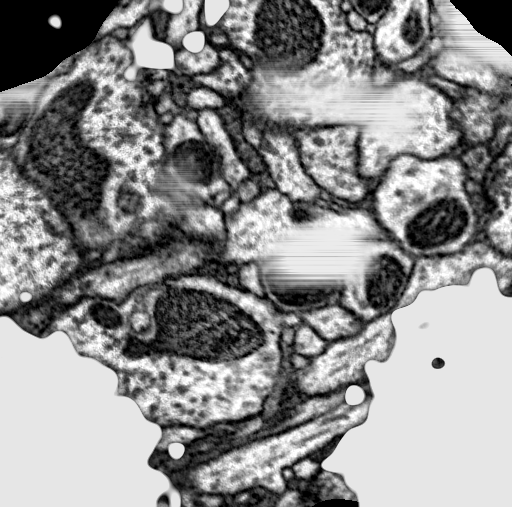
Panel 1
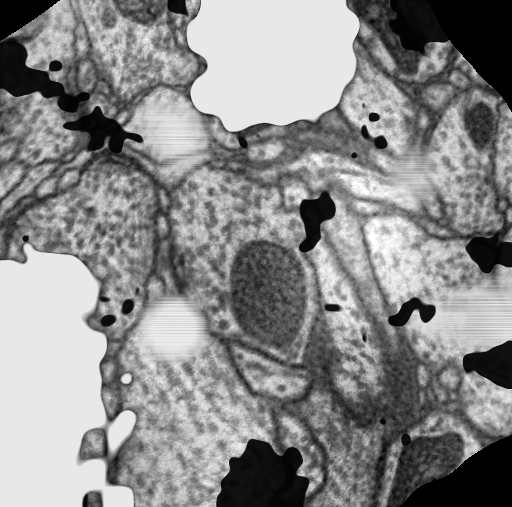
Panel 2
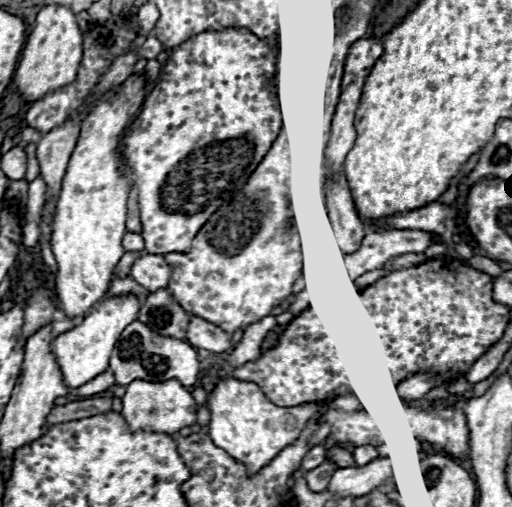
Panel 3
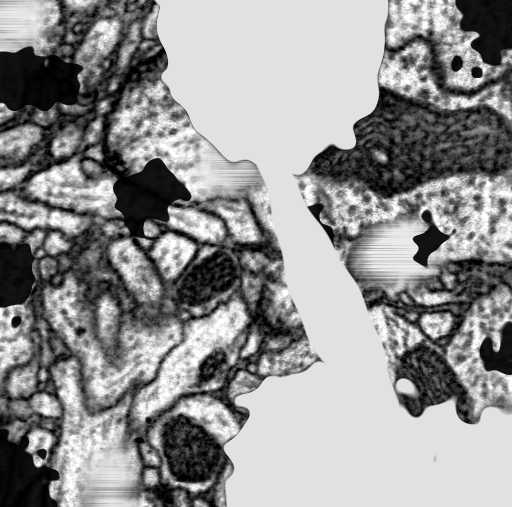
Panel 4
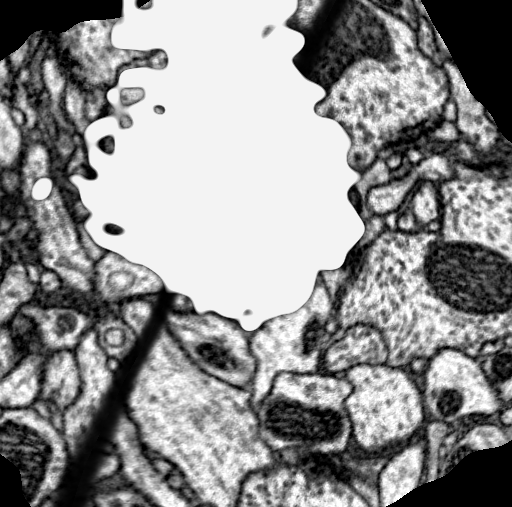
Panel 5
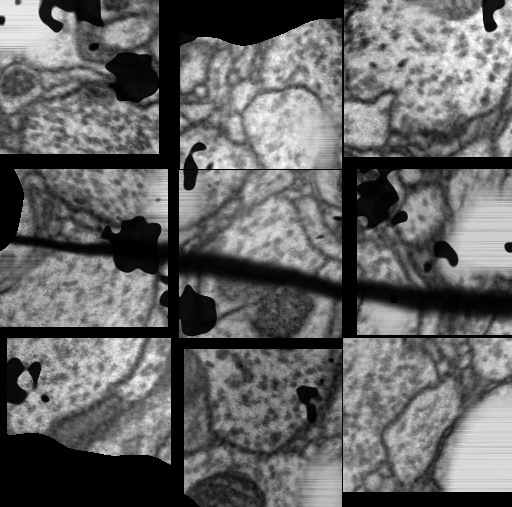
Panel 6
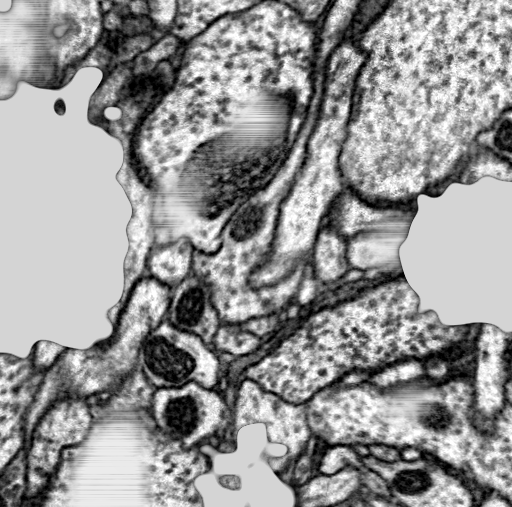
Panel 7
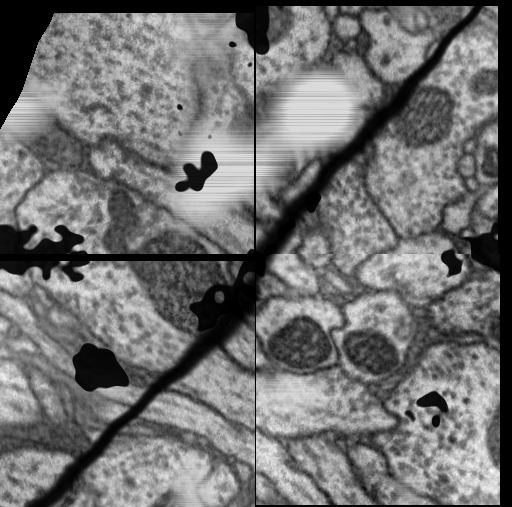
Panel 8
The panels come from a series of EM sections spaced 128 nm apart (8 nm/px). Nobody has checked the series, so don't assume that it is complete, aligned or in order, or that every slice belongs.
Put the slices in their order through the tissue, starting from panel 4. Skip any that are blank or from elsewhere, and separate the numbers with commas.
4, 5, 1, 8, 7, 3, 6, 2

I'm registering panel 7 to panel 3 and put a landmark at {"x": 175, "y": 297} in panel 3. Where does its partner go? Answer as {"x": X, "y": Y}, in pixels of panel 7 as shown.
{"x": 196, "y": 301}

